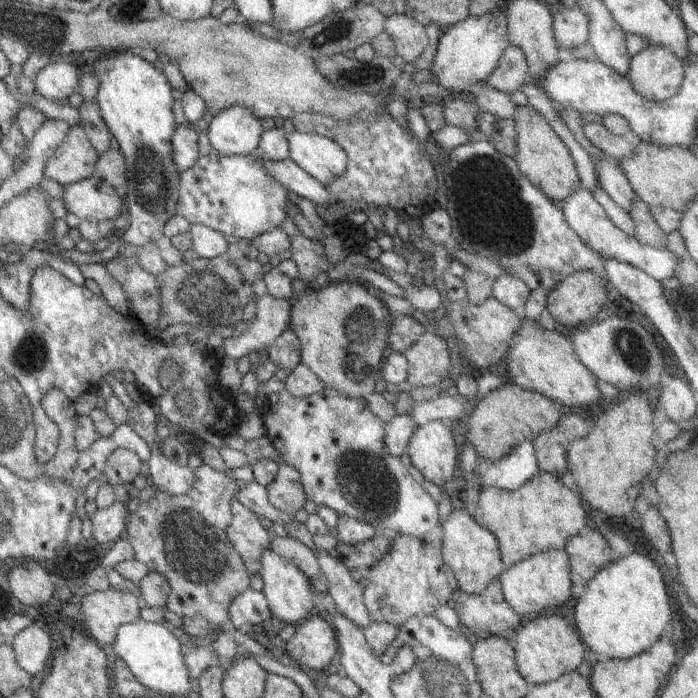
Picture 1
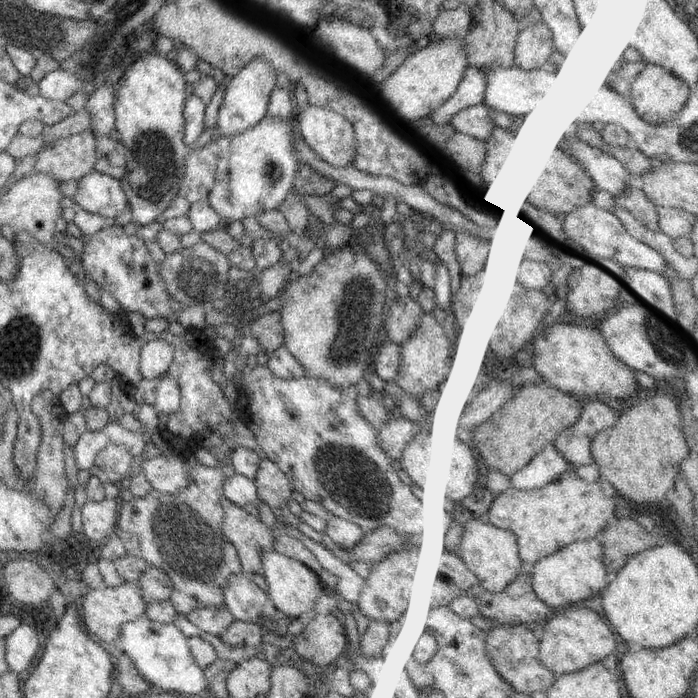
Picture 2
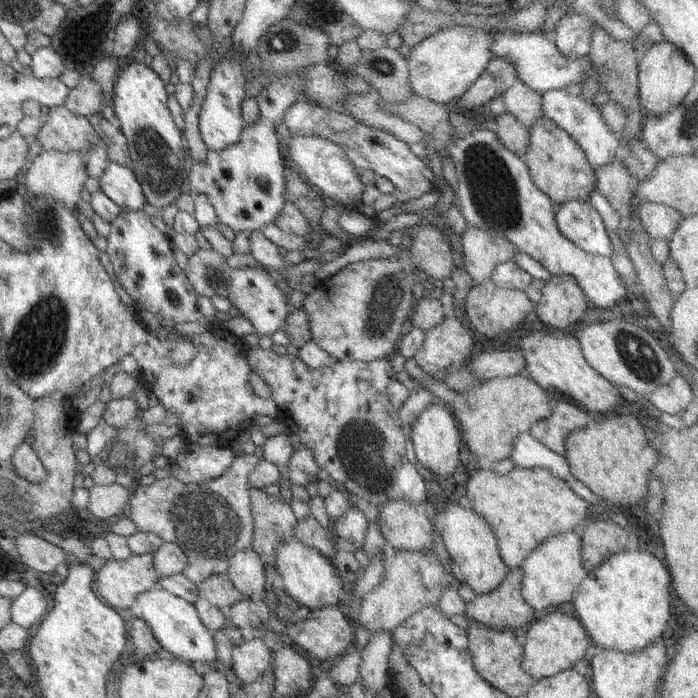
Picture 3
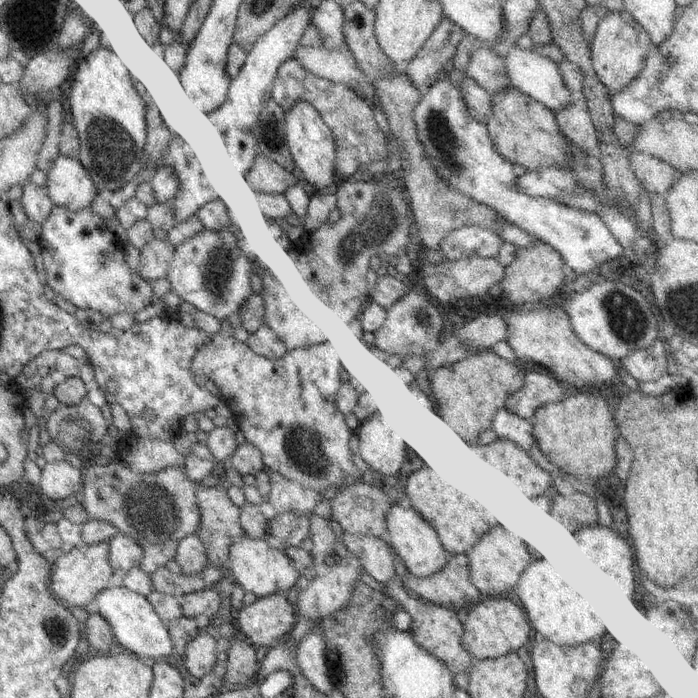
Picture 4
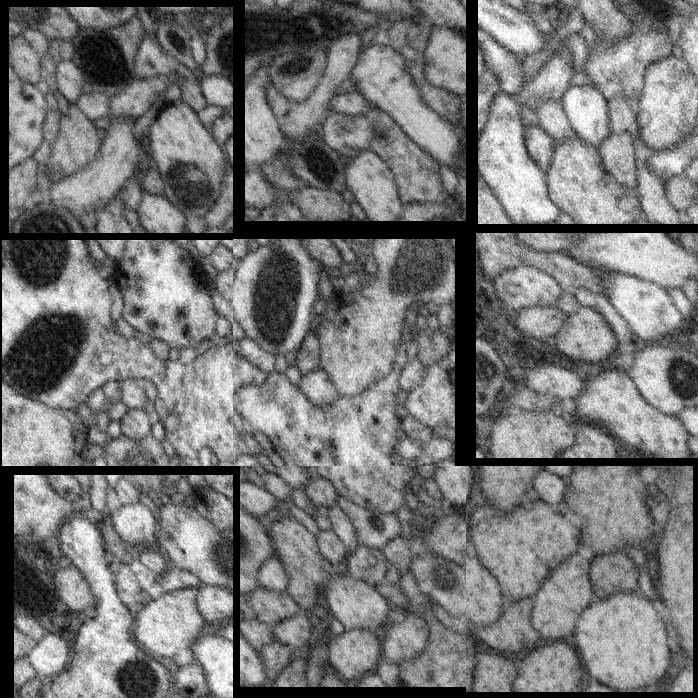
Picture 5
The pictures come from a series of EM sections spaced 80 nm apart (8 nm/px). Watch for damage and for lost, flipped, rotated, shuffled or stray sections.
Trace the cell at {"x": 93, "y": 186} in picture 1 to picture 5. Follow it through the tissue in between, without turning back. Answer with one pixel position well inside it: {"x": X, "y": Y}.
{"x": 157, "y": 216}

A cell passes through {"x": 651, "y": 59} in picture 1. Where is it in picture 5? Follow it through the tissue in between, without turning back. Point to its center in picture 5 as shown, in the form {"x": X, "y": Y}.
{"x": 667, "y": 109}

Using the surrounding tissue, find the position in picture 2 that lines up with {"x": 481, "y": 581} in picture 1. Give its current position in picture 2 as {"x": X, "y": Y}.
{"x": 500, "y": 573}

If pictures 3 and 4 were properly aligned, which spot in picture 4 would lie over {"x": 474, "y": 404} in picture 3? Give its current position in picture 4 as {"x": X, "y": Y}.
{"x": 443, "y": 377}

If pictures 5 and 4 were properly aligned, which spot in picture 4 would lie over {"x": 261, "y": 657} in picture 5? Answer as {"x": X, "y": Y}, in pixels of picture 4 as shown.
{"x": 178, "y": 627}

